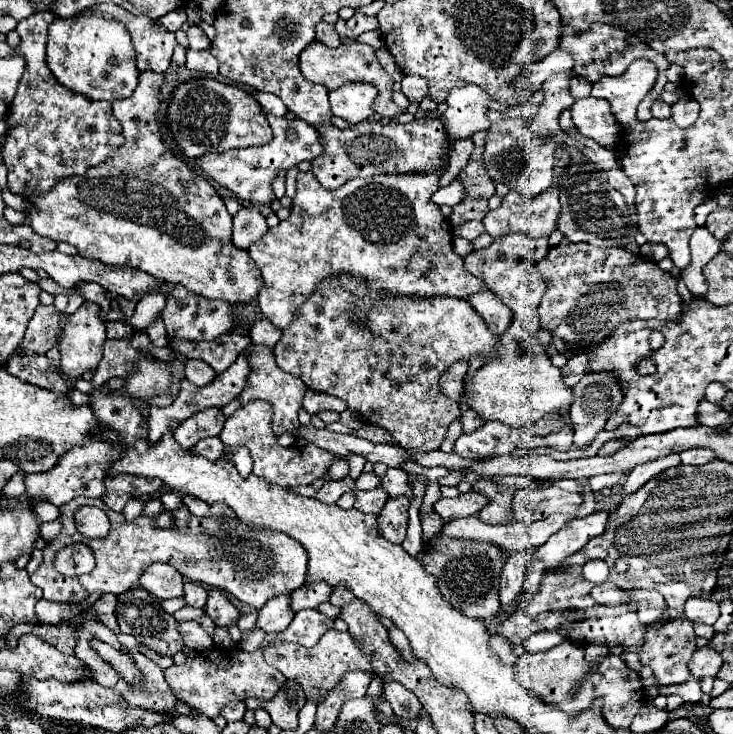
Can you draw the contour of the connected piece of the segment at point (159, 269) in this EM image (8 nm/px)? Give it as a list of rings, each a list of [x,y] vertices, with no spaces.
[[[145,72],[139,76],[139,86],[133,96],[113,104],[113,114],[123,126],[125,146],[121,146],[109,162],[103,162],[103,166],[89,168],[83,176],[73,176],[69,180],[63,178],[49,194],[29,194],[27,200],[33,208],[25,222],[39,236],[73,244],[85,258],[113,266],[131,266],[149,272],[159,280],[181,284],[199,296],[225,300],[231,306],[251,304],[263,288],[263,278],[247,250],[241,250],[231,242],[231,216],[223,200],[203,176],[195,174],[181,158],[165,148],[159,136],[155,114],[159,110],[161,84],[163,76],[157,72]]]

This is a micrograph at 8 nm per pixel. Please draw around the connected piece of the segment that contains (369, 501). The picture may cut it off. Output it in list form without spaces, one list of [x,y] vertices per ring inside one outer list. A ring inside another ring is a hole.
[[[377,486],[373,490],[367,492],[357,492],[357,500],[355,500],[355,508],[365,512],[365,514],[379,514],[381,508],[385,506],[389,494],[385,492],[383,486]]]

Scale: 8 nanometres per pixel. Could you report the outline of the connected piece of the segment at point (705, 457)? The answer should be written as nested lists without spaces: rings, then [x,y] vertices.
[[[691,448],[691,450],[683,450],[679,452],[681,456],[681,462],[683,464],[691,464],[691,466],[701,466],[701,464],[707,464],[715,458],[715,454],[707,448]]]

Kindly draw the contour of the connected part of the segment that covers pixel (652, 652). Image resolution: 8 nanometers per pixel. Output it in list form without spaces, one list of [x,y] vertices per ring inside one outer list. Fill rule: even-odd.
[[[673,620],[659,632],[647,632],[645,644],[639,650],[639,660],[653,670],[659,684],[685,684],[691,678],[687,664],[689,664],[693,652],[697,650],[695,640],[697,640],[697,636],[695,636],[693,624],[689,620]]]

